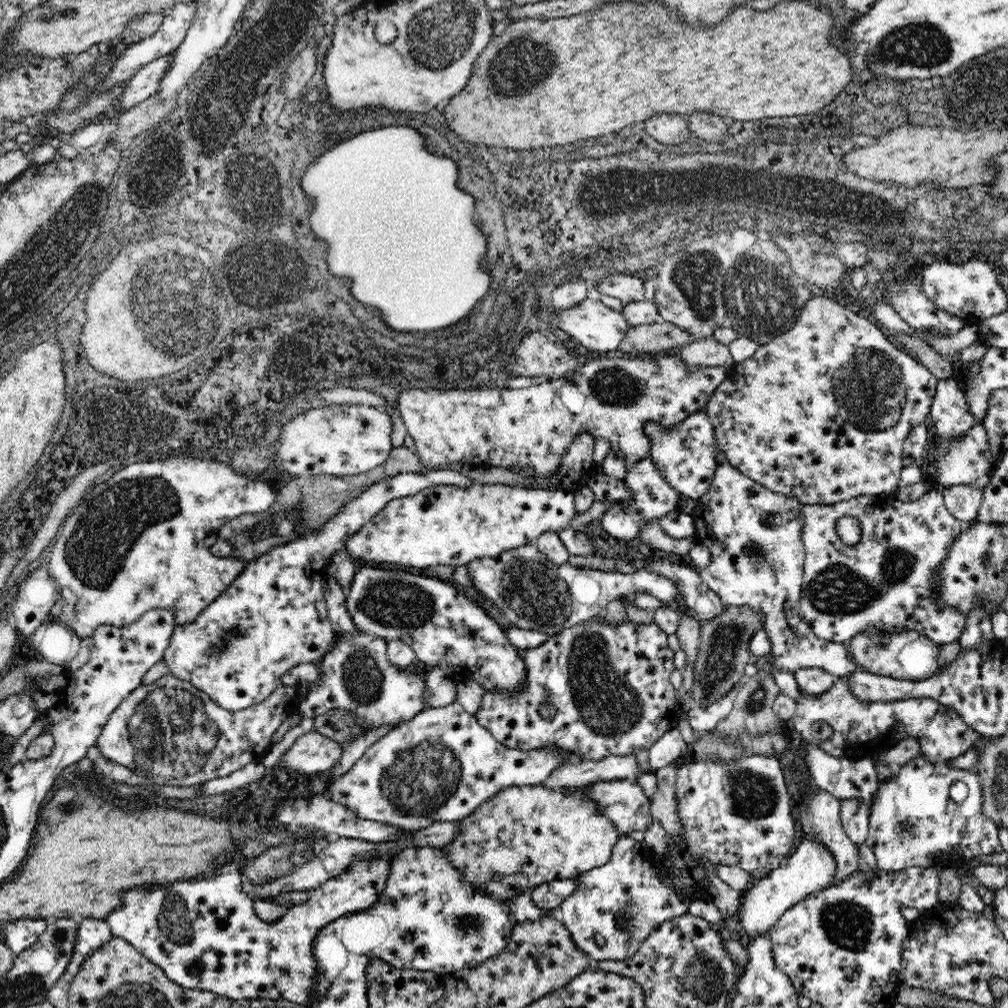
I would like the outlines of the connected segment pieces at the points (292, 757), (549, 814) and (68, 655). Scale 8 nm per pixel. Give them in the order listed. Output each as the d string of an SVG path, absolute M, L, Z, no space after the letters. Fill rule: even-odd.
M314 730L294 742L290 752L280 760L276 772L282 774L286 768L294 768L302 774L322 774L342 760L344 746L346 744L336 742Z
M512 786L512 788L504 788L500 790L496 796L488 798L484 804L480 804L480 808L476 808L470 816L466 816L464 820L460 820L460 834L444 848L450 864L464 874L464 880L468 880L474 888L478 888L480 892L490 892L490 896L494 896L496 900L502 900L502 902L510 902L512 896L520 896L520 892L524 892L524 888L534 888L534 886L540 886L540 884L546 884L546 882L554 882L554 880L566 880L566 878L578 878L580 874L584 872L590 872L594 868L600 868L604 866L610 858L612 858L612 852L614 852L614 846L616 842L620 842L620 838L624 836L616 824L612 824L612 820L608 816L602 814L602 810L598 808L596 802L592 802L584 790L588 786L582 786L580 792L564 792L564 790L546 790L542 786Z
M48 618L46 624L34 632L32 644L44 656L44 660L64 666L76 658L82 642L76 638L74 630L70 630L62 624L54 624Z

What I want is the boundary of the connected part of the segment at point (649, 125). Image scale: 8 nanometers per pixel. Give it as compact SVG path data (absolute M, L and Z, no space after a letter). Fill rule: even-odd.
M662 114L646 122L646 132L666 146L678 146L692 138L688 122L678 114Z

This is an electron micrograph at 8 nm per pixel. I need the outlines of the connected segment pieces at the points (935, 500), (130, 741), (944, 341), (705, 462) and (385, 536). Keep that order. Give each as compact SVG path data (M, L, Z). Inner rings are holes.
M932 482L930 488L916 502L900 502L896 496L858 496L848 502L838 504L806 504L802 508L802 540L806 546L806 562L804 562L804 584L800 596L800 616L804 624L810 626L812 634L824 642L846 644L860 636L866 628L882 628L884 632L922 632L938 646L946 646L958 642L966 620L962 612L946 610L940 612L940 602L936 598L934 576L942 574L940 564L948 556L952 540L960 536L962 520L952 516L944 504L944 488L938 482ZM852 516L860 524L860 542L848 546L840 540L836 532L836 520Z
M172 676L160 678L150 688L136 688L120 706L110 714L108 722L104 724L98 736L98 752L104 754L108 760L130 768L132 772L152 778L156 784L170 784L170 786L196 786L208 780L226 778L232 772L242 770L248 764L260 764L272 750L272 740L280 724L290 716L300 712L302 694L304 690L294 690L280 686L272 696L264 702L244 708L240 712L230 712L218 706L206 692L190 686L188 682L176 680Z
M874 298L874 304L870 308L870 318L876 322L876 324L882 324L884 330L906 330L906 332L914 332L916 336L920 336L922 340L928 340L934 348L938 348L944 358L948 358L952 362L952 354L970 346L972 342L978 342L982 340L980 336L980 330L976 324L968 324L964 326L956 336L950 336L950 338L942 338L942 336L930 336L928 332L926 334L918 334L916 330L912 330L902 318L898 318L896 314L892 314L892 308L886 304L886 302L878 302L878 298Z
M706 410L694 412L678 428L664 428L660 424L648 422L644 426L644 432L650 436L650 446L652 446L650 448L650 464L660 472L664 482L670 484L670 488L680 492L682 496L700 500L704 496L704 492L714 482L714 474L718 468L716 456L720 452L708 412Z
M434 484L432 488L424 488L420 494L416 496L402 496L396 500L390 500L358 534L354 534L348 542L346 542L346 550L352 558L358 560L366 560L370 564L382 564L382 562L396 562L396 564L404 564L404 566L468 566L474 560L484 560L484 558L496 558L502 552L510 552L522 546L530 546L534 544L542 534L546 532L562 532L566 528L572 528L572 520L576 516L576 504L574 504L574 492L564 492L564 490L534 490L534 488L522 488L522 486L504 486L504 484L474 484L474 486L450 486L450 484Z

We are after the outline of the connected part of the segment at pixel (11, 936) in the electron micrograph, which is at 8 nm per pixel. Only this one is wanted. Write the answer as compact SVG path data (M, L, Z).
M22 918L22 920L14 920L14 922L6 922L2 926L4 934L6 934L6 944L16 952L24 952L26 948L30 948L32 944L38 942L38 938L46 932L48 922L40 920L40 918Z

